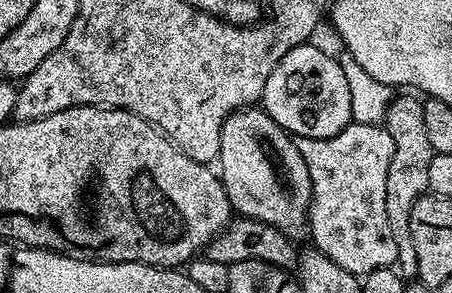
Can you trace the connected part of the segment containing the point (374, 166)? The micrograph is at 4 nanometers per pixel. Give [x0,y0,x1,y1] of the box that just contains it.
[297,124,399,275]

